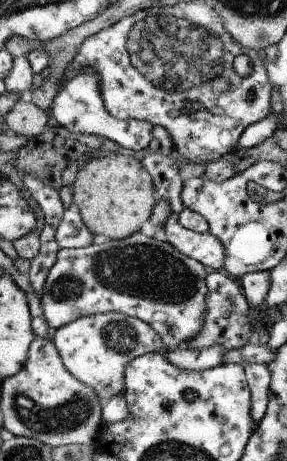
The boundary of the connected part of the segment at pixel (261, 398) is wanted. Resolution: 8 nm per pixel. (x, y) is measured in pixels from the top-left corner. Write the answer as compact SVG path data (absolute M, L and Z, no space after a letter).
M244 363L251 387L251 414L258 425L267 413L271 399L271 369L268 364Z

